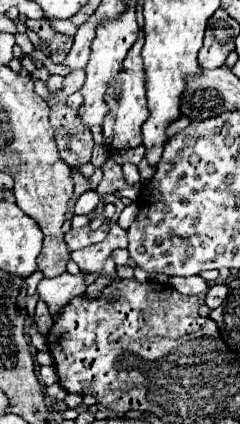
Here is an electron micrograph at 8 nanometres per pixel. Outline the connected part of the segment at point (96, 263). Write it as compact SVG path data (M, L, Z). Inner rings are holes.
M116 237L104 239L102 243L72 251L72 261L80 267L82 273L98 273L100 277L114 277L116 263L110 253L126 245L128 245L128 239L116 239Z

